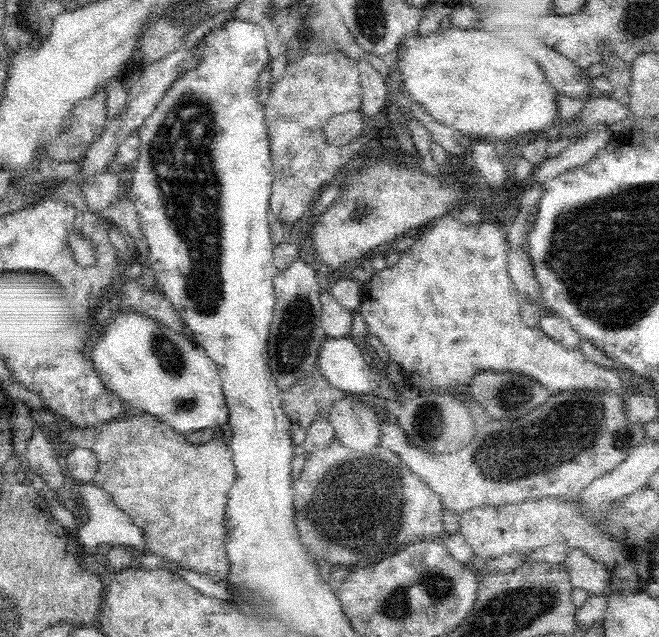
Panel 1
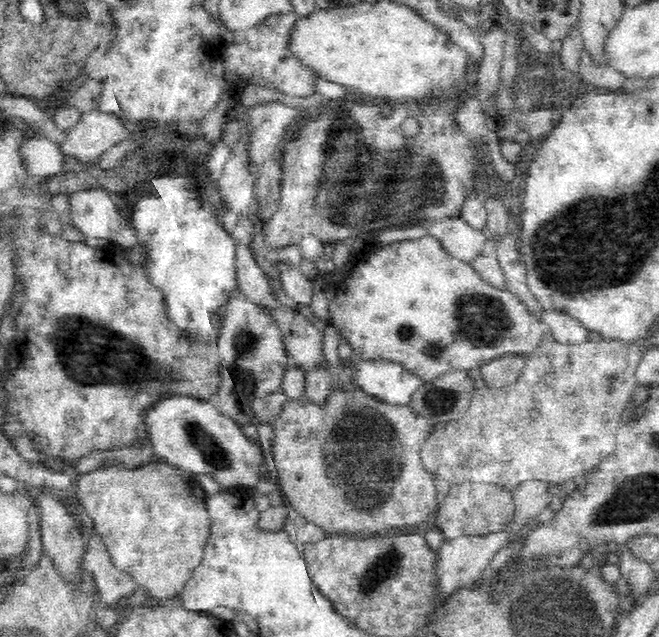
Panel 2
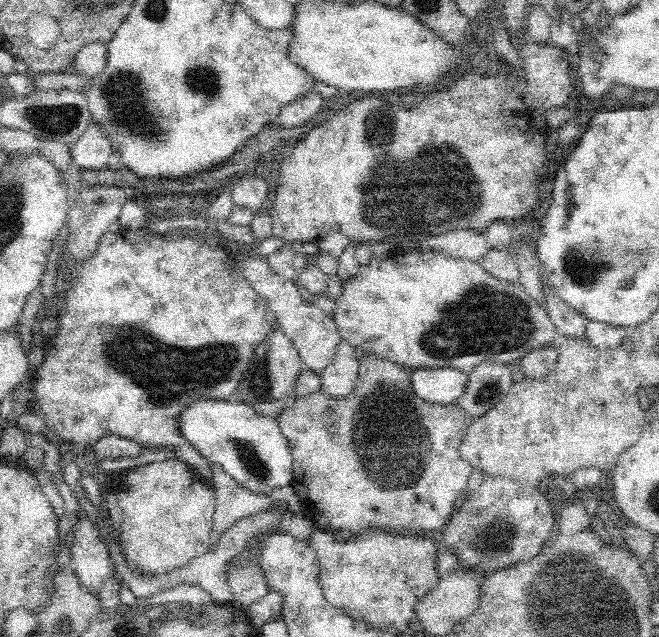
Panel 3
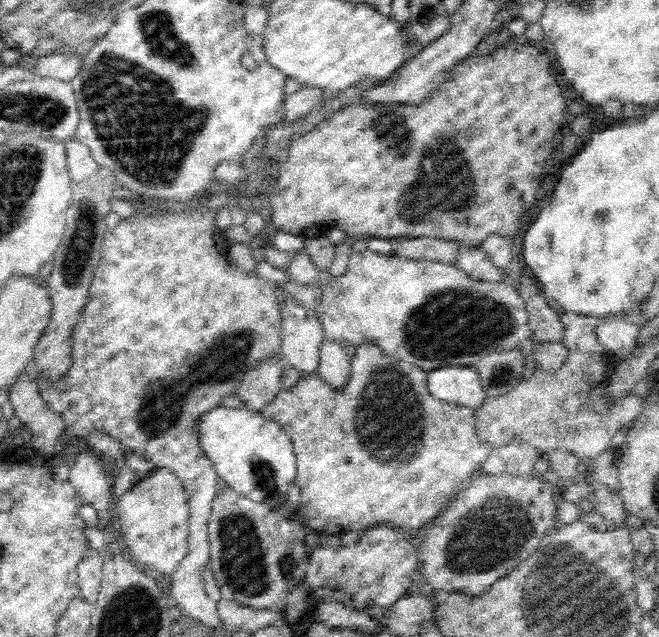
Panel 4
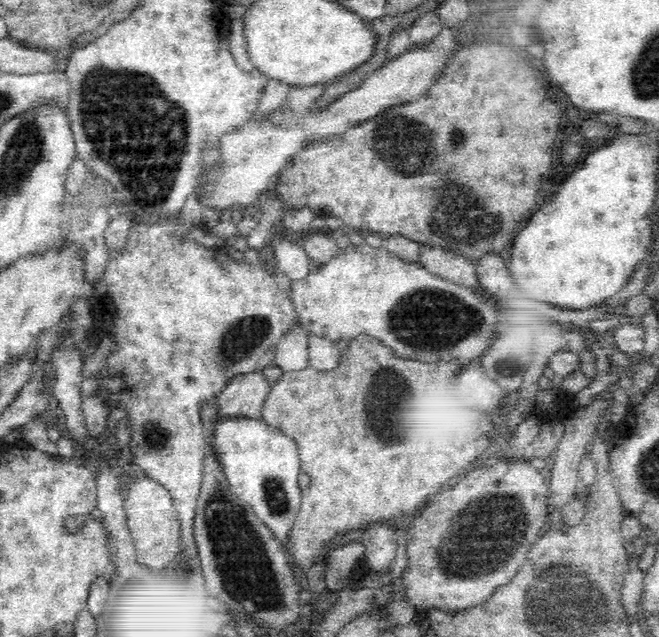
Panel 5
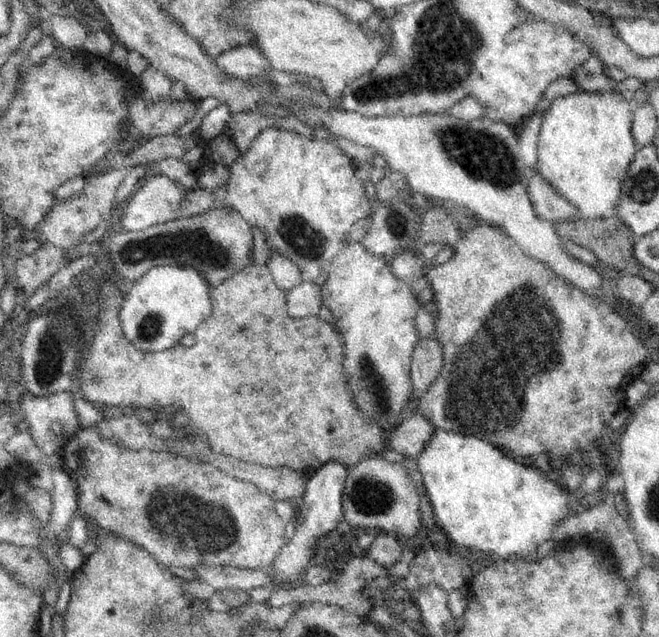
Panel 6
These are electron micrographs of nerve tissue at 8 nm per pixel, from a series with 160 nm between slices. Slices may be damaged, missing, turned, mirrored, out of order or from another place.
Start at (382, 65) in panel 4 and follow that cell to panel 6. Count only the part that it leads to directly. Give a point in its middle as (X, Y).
(585, 142)

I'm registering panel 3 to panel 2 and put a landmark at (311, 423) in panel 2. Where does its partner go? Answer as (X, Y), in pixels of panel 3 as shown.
(340, 428)

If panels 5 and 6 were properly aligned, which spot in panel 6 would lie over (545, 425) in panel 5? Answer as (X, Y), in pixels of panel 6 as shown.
(319, 544)

